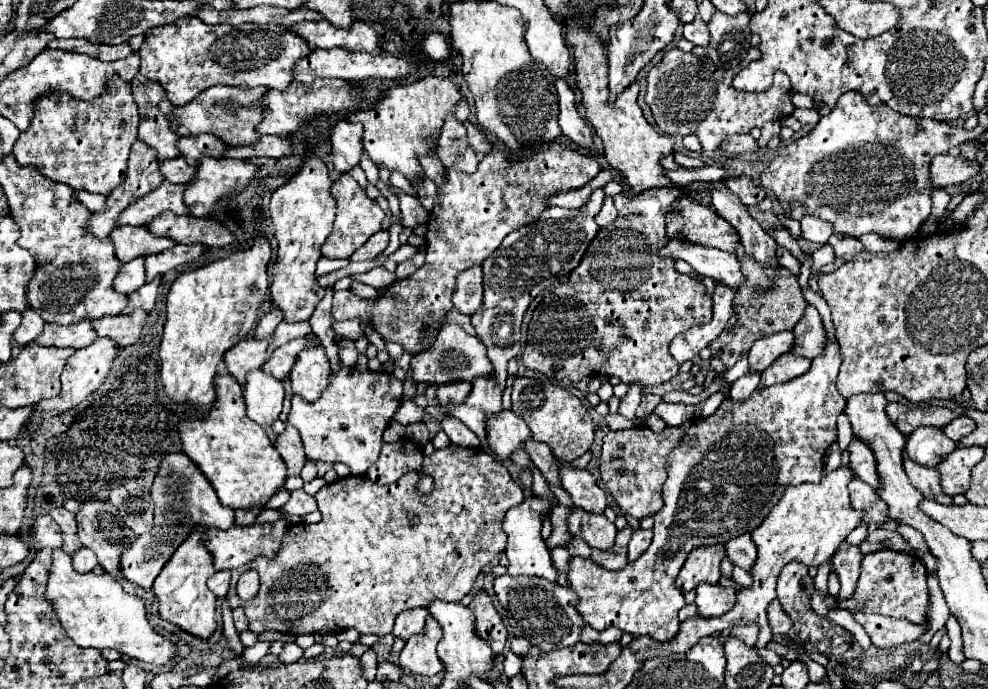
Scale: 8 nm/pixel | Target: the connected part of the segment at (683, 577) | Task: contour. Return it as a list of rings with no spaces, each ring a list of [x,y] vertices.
[[[722,543],[696,547],[688,555],[684,567],[680,569],[676,577],[676,587],[686,593],[690,589],[696,589],[700,583],[716,585],[722,577],[720,563],[724,557],[726,557],[726,547]]]

